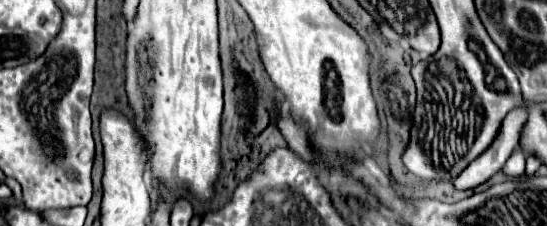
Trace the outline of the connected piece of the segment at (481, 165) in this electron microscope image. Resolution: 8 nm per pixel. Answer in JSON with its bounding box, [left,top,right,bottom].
[453,108,525,190]

